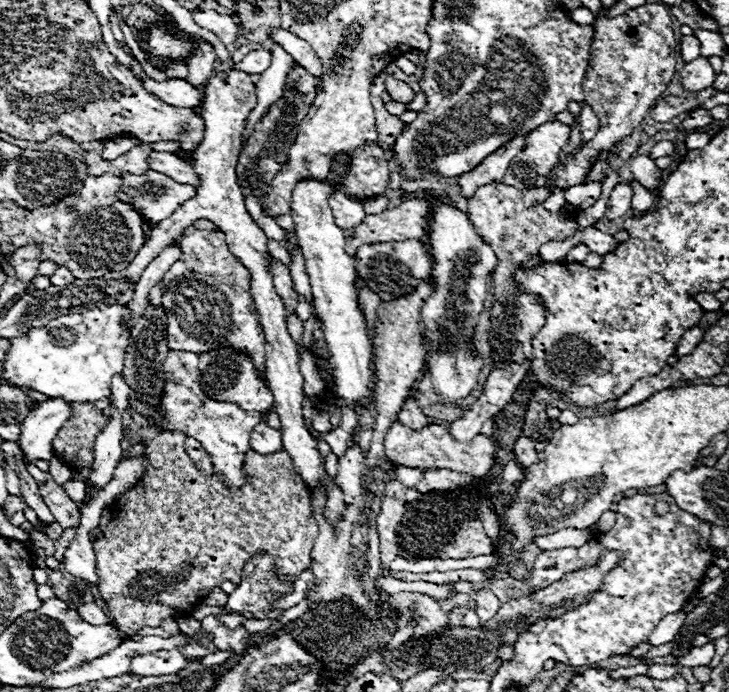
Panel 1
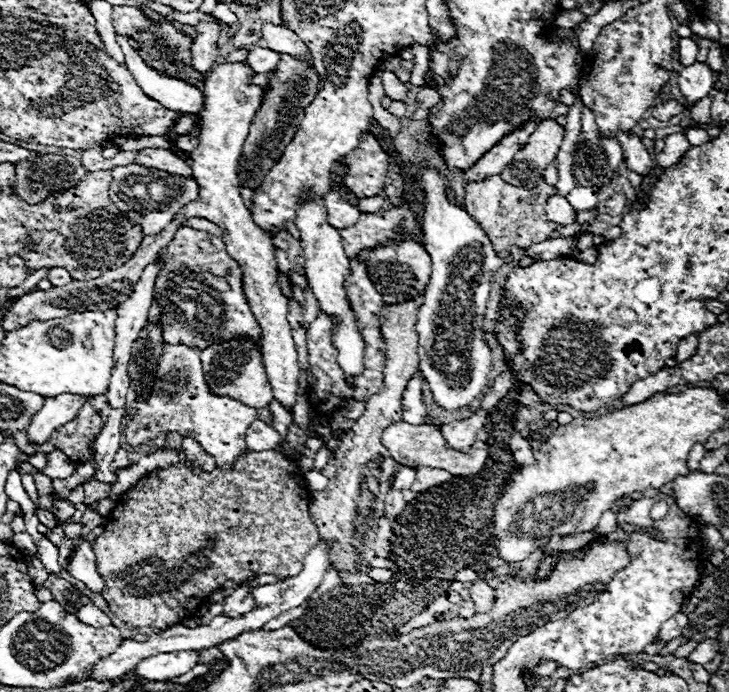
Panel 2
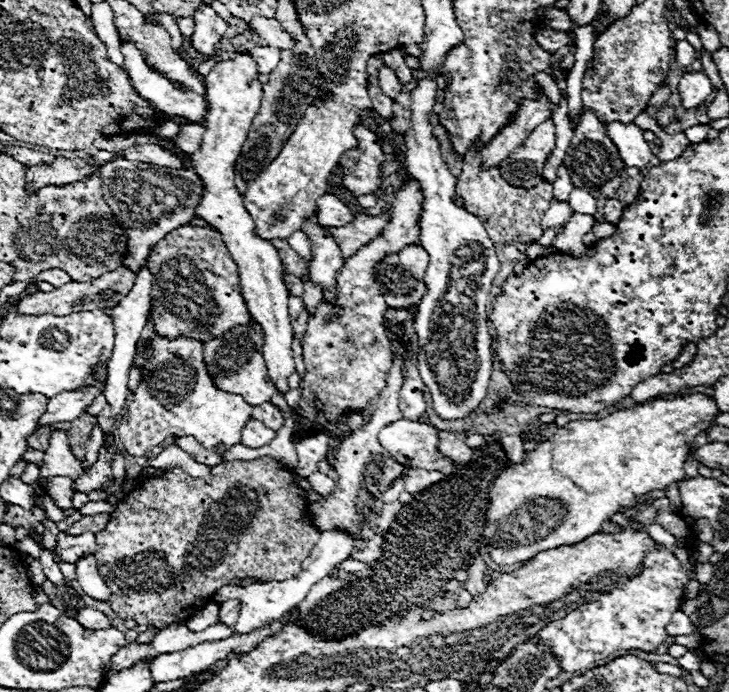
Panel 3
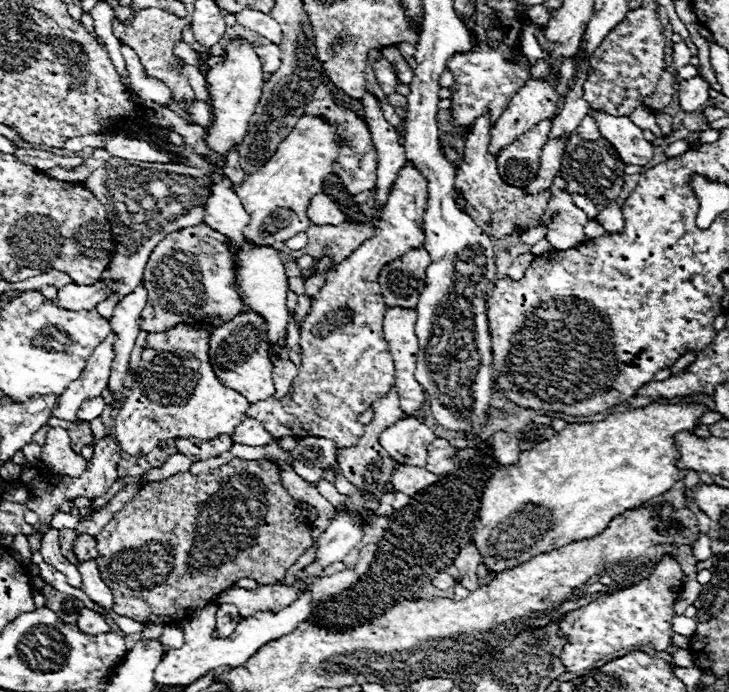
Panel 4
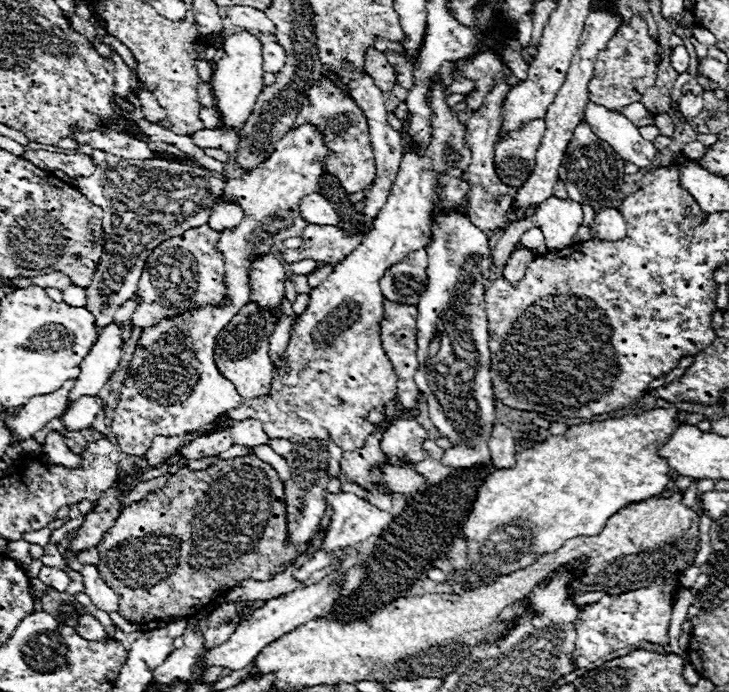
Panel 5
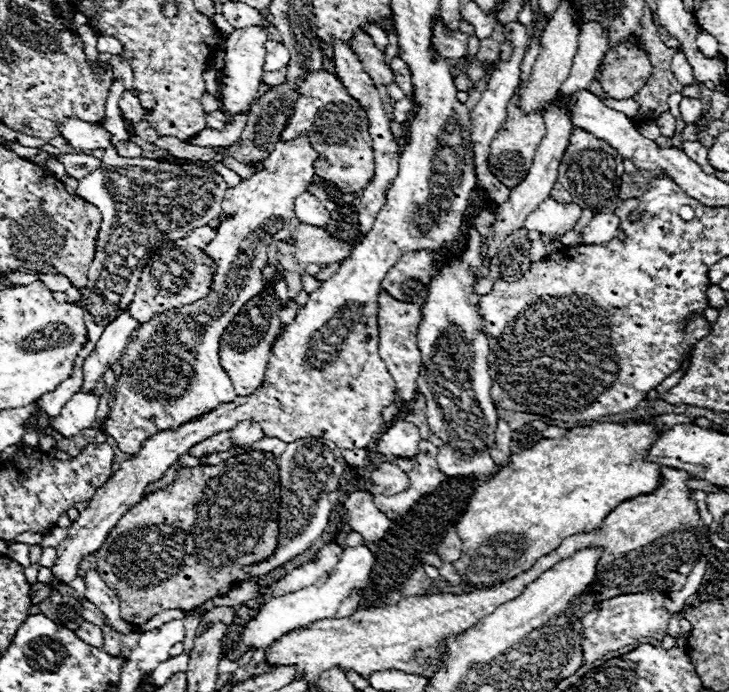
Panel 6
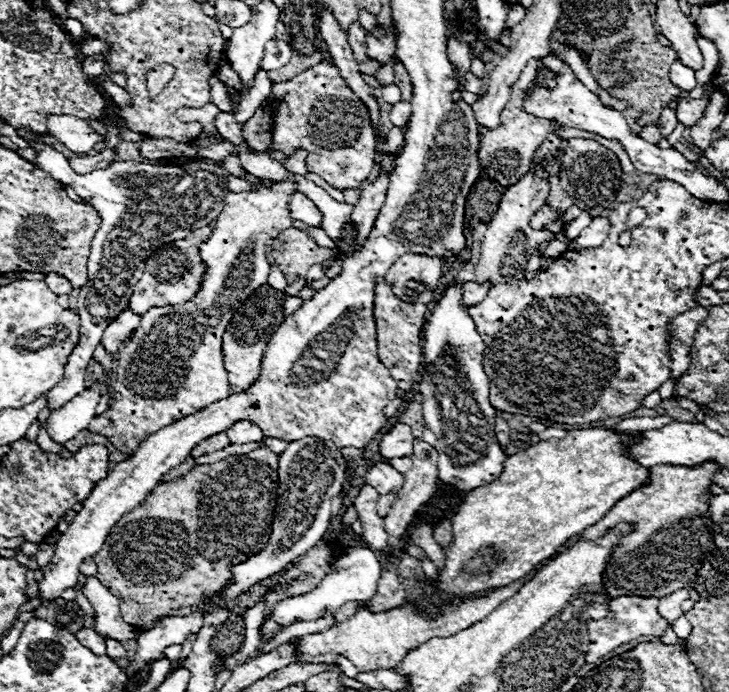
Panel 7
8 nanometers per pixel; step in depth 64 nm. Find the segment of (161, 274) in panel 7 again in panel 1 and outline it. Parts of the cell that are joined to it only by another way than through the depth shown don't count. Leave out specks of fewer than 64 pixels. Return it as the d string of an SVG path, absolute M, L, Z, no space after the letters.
M188 226L176 242L182 248L182 258L170 266L170 270L162 276L162 306L166 308L168 314L168 324L166 324L166 340L168 346L174 350L194 350L198 354L218 348L218 346L234 346L236 350L248 352L264 376L264 332L258 322L258 316L254 312L254 302L250 298L250 272L230 254L226 242L224 242L224 232L208 232L208 230L198 230L194 226Z

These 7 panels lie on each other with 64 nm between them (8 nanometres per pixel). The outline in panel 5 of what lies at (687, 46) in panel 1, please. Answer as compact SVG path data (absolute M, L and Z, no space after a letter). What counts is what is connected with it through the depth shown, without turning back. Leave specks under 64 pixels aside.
M676 46L672 50L672 68L678 74L684 74L690 68L690 56L688 56L688 52L686 52L684 46Z

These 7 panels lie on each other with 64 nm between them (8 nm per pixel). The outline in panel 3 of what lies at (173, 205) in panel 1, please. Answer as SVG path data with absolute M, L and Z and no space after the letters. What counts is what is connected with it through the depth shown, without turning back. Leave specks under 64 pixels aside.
M118 158L104 164L100 170L102 180L102 198L110 206L118 226L128 238L126 256L122 266L138 274L146 266L146 258L152 248L178 226L190 224L196 218L198 202L204 194L204 182L194 172L194 168L164 168L164 166L146 166L142 162L130 162Z

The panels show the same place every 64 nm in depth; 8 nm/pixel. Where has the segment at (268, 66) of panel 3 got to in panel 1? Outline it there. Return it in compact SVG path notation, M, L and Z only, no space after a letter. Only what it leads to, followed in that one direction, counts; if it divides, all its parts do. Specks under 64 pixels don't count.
M260 48L260 50L252 50L250 54L244 56L242 62L234 64L240 70L246 70L248 74L262 74L266 70L266 66L270 66L270 52Z

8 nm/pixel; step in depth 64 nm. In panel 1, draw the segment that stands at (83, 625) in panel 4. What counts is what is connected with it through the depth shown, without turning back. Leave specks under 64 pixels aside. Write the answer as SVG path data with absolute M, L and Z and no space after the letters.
M88 602L88 604L82 604L78 606L78 614L82 620L90 622L92 626L104 626L104 624L110 624L108 616L100 610L100 606L96 602Z

